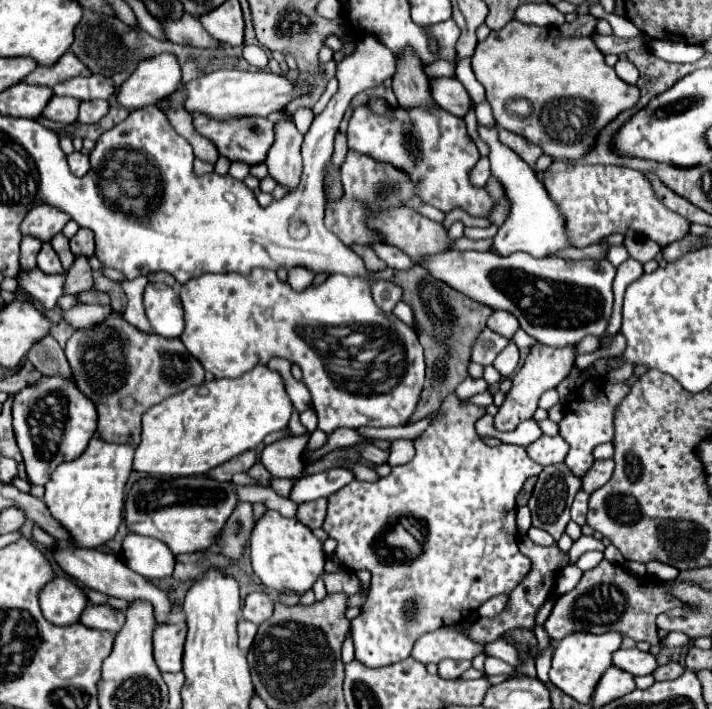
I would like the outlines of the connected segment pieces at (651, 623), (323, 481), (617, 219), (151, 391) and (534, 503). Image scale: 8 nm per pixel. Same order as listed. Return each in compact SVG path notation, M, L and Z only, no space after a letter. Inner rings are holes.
M601 560L597 568L583 572L579 584L571 592L557 598L553 612L545 622L545 630L555 642L575 632L603 634L615 630L623 636L633 638L635 642L647 640L655 646L659 642L655 618L661 612L675 608L677 604L681 602L669 596L669 592L665 592L665 586L661 582L655 582L653 578L637 578L627 570L623 570L621 566Z
M331 468L329 472L311 474L295 482L291 490L291 500L301 504L317 498L327 498L353 480L355 480L355 474L349 468Z
M553 162L553 172L537 172L537 178L565 216L567 240L573 248L597 244L611 234L641 234L667 246L689 232L689 222L669 212L655 196L649 180L639 170L625 166L591 166L577 162Z
M113 314L107 322L75 332L65 348L65 356L73 370L73 380L81 392L91 398L99 412L97 432L105 442L133 444L141 440L141 416L167 396L175 396L191 386L203 384L205 370L189 356L179 338L163 338L145 334L125 322L121 314Z
M565 464L545 466L537 476L537 484L529 500L533 526L543 528L559 540L569 522L571 502L579 490L581 478L577 478Z

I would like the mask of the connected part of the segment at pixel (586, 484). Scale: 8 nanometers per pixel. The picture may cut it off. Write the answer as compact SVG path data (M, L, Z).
M595 460L595 464L589 468L589 472L583 476L583 490L587 494L601 488L613 474L613 460Z

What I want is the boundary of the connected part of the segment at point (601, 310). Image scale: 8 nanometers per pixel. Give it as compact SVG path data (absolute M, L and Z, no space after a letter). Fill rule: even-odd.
M447 250L423 256L421 266L439 282L451 286L465 296L491 306L493 310L511 312L521 328L541 344L563 348L579 344L585 336L603 336L611 318L615 266L603 260L563 260L533 258L517 252L513 256L497 256L491 252L457 252Z

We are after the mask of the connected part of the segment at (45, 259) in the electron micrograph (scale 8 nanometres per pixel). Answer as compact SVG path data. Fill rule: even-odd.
M49 242L43 244L39 256L37 256L37 268L43 270L45 274L63 274L65 270L61 268L61 262L57 260L57 254L53 248L49 248Z

